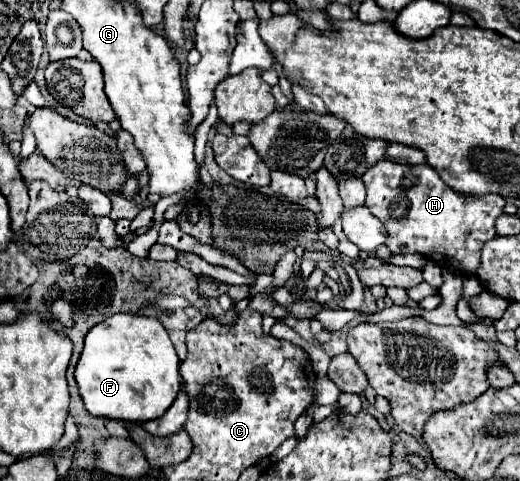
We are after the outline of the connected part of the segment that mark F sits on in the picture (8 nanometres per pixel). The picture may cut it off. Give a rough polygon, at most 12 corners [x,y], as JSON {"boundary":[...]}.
{"boundary":[[113,314],[75,380],[91,414],[163,416],[179,356],[159,320]]}

